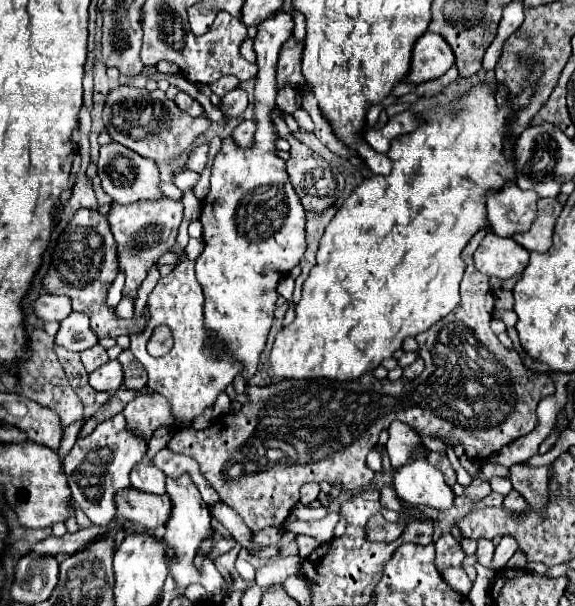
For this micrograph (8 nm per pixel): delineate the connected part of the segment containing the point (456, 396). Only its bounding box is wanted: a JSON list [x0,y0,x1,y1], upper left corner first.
[169,232,555,532]

